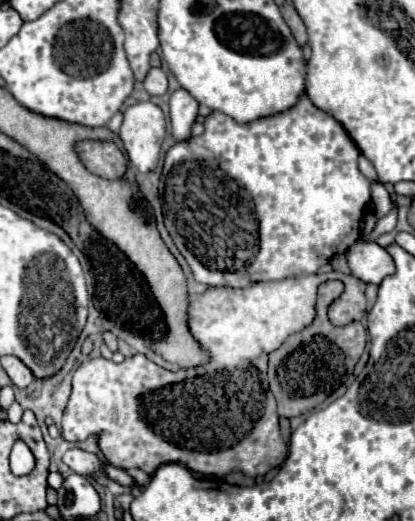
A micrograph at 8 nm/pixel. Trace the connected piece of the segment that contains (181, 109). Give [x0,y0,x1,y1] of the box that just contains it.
[171,89,199,141]

